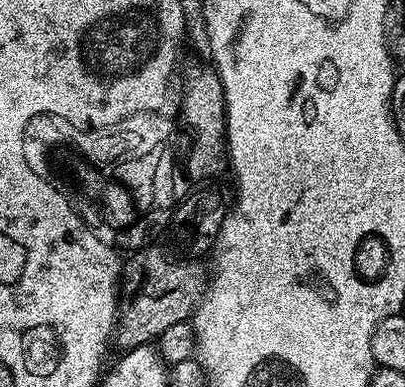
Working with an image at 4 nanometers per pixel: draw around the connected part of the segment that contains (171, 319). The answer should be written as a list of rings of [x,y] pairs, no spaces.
[[[148,245],[132,250],[131,256],[126,256],[121,276],[121,294],[119,296],[119,321],[113,336],[114,342],[120,343],[123,349],[133,347],[146,347],[154,344],[169,325],[186,323],[194,316],[195,308],[203,299],[209,282],[208,268],[203,268],[198,258],[182,257],[178,259],[175,255],[166,255],[156,245]]]

